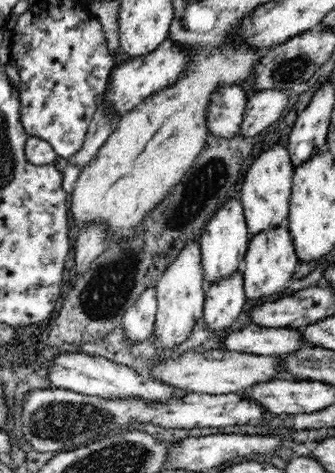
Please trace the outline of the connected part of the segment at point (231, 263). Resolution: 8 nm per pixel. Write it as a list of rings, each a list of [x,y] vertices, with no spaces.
[[[239,197],[237,201],[231,199],[227,201],[215,217],[209,221],[209,225],[203,229],[201,239],[199,239],[199,249],[201,250],[201,272],[203,272],[203,283],[205,287],[212,286],[214,283],[228,278],[235,272],[241,271],[243,261],[248,250],[247,246],[247,224],[245,223],[245,214]]]

